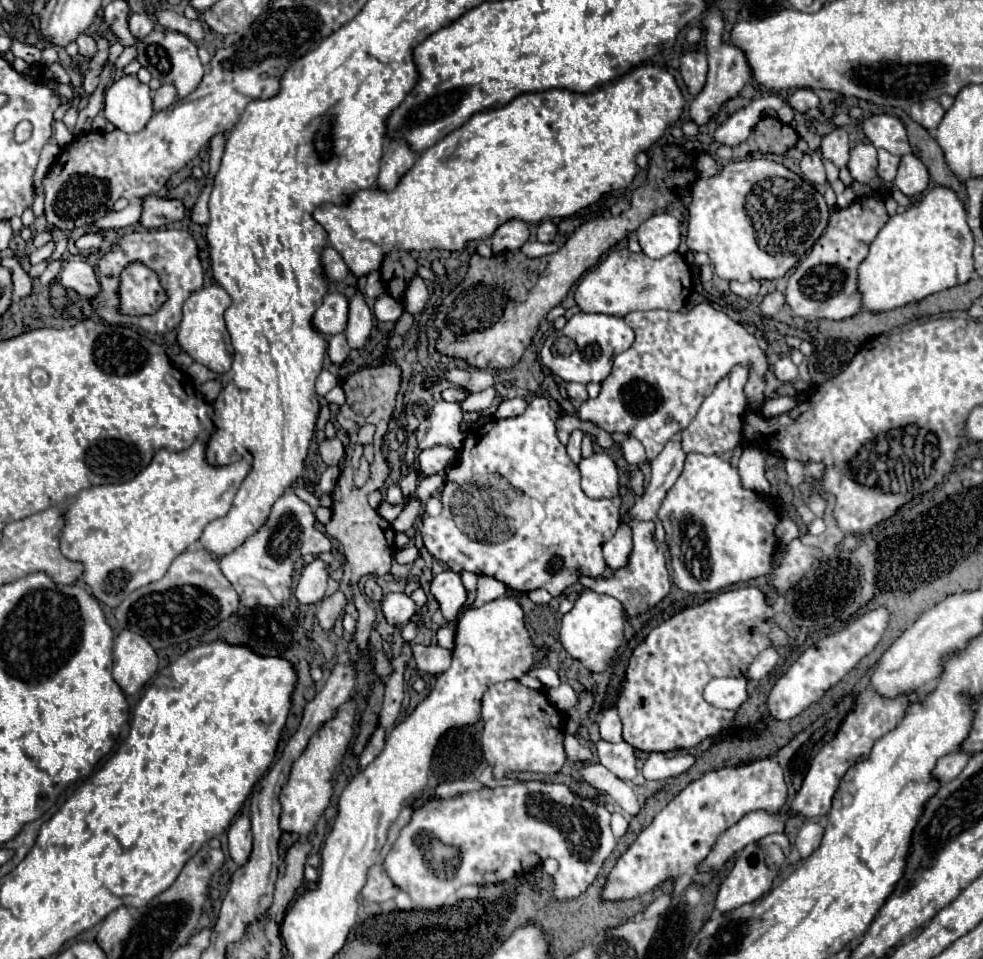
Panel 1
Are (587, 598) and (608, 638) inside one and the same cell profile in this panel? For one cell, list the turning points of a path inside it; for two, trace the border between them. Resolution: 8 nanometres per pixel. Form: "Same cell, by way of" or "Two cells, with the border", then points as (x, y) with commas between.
Same cell, by way of (596, 610), (602, 635)

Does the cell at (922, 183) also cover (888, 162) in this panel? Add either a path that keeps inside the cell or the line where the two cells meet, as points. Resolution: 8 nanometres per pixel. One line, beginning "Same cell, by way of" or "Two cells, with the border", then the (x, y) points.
Two cells, with the border (893, 183), (895, 177), (897, 176), (897, 171), (901, 162), (901, 157)

